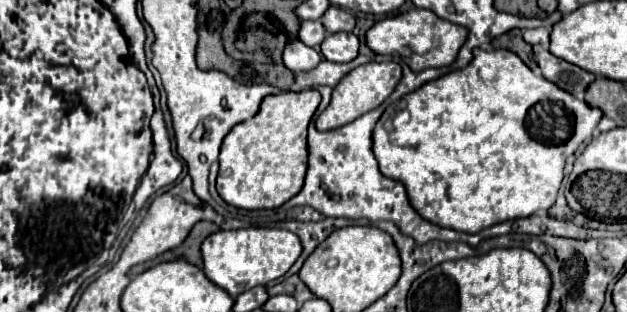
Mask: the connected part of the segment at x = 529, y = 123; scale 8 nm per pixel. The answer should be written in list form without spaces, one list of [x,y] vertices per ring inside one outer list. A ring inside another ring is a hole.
[[[476,48],[474,50],[474,60],[462,68],[462,70],[454,70],[438,80],[432,80],[424,86],[420,86],[420,90],[414,90],[412,94],[406,94],[404,98],[400,98],[398,102],[394,102],[392,106],[386,108],[386,112],[382,114],[382,118],[376,124],[374,130],[374,154],[378,158],[380,164],[380,172],[388,178],[400,180],[406,190],[408,196],[412,200],[414,210],[420,212],[420,216],[424,220],[430,220],[432,224],[440,224],[444,228],[452,228],[458,232],[482,232],[494,224],[506,222],[506,220],[514,220],[514,218],[506,218],[506,216],[532,216],[540,210],[548,210],[552,208],[552,204],[556,202],[558,190],[562,186],[564,180],[564,166],[566,166],[566,158],[572,156],[580,144],[584,144],[586,140],[592,138],[598,122],[602,118],[602,110],[600,108],[592,108],[586,100],[578,100],[574,98],[570,92],[558,88],[554,82],[548,82],[542,76],[536,76],[514,52],[510,50],[482,50]]]

